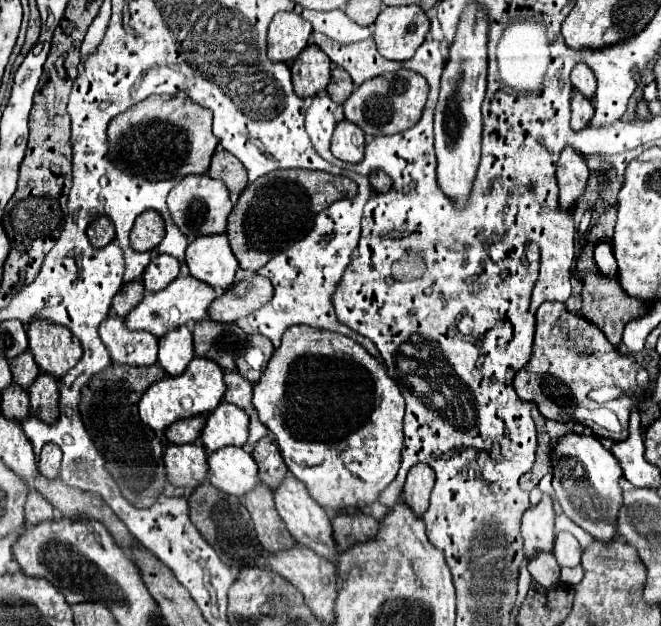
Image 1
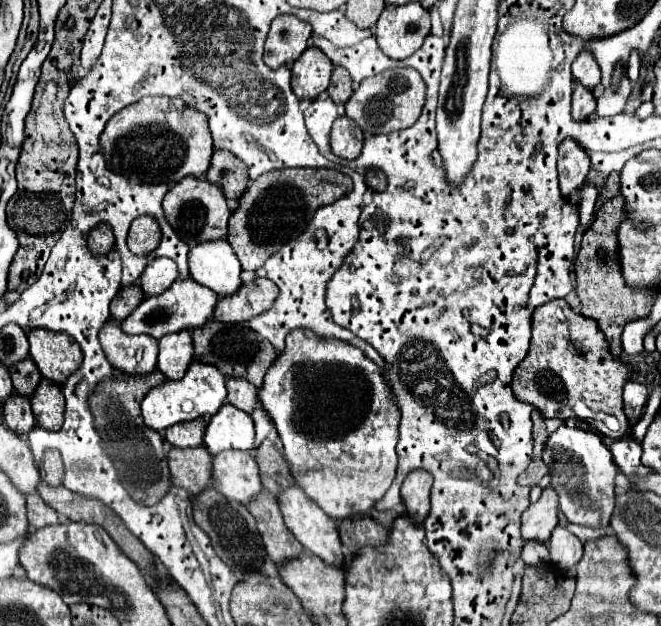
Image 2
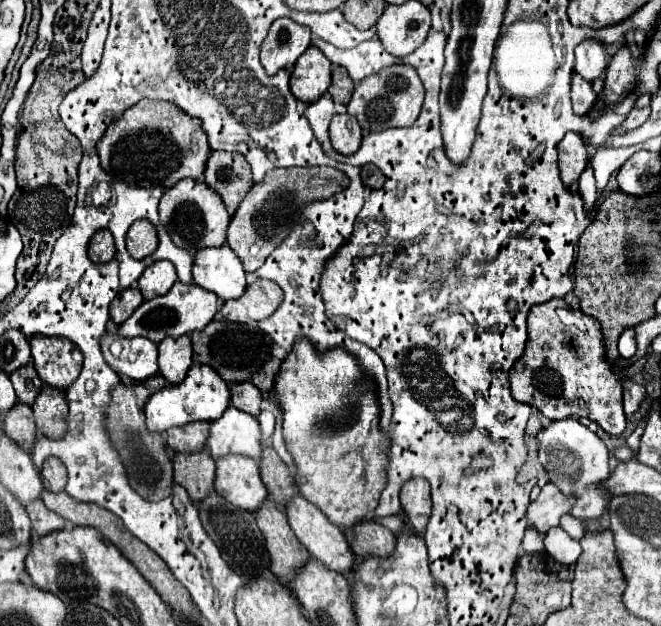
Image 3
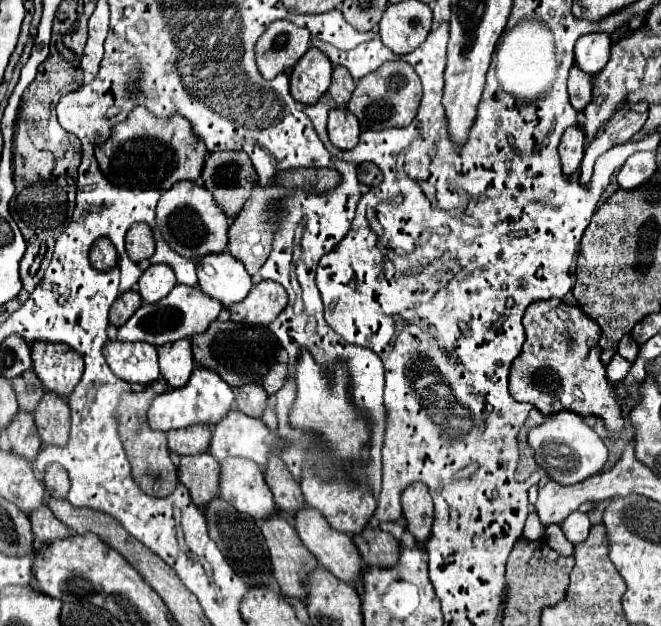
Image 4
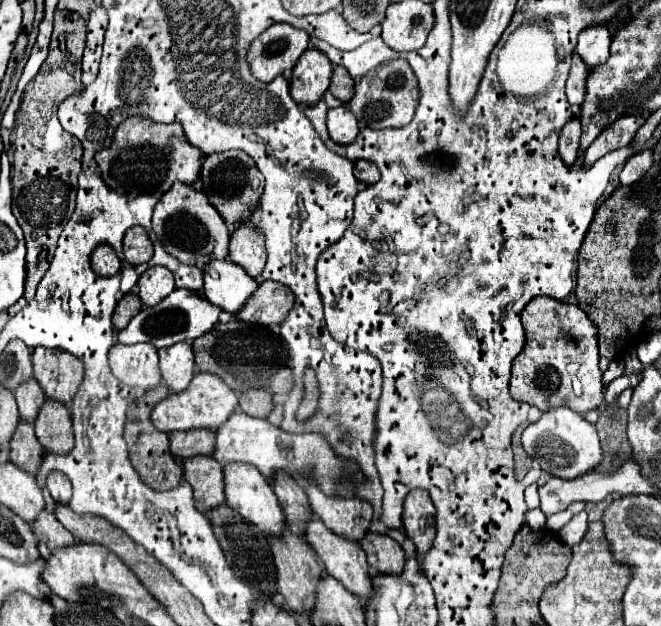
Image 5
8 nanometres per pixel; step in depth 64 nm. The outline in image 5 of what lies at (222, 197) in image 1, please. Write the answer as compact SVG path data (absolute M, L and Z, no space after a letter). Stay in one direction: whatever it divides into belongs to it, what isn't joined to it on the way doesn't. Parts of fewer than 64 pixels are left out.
M176 182L156 204L152 216L152 230L162 240L164 248L170 250L172 256L180 258L180 262L188 262L198 266L200 270L212 258L228 256L228 240L230 232L218 210L208 202L206 194L194 188L194 184Z

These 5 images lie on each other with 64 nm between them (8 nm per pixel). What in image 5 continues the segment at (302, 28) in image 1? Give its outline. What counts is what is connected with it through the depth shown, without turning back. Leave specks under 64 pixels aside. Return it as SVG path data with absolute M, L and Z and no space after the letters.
M272 24L250 46L248 62L260 82L272 82L278 74L292 70L308 48L308 32L290 24Z

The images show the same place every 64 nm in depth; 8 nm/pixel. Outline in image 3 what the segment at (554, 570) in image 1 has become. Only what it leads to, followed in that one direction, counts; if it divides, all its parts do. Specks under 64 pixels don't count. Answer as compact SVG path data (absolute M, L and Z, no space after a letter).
M534 530L526 532L524 536L524 542L522 542L522 548L526 554L544 554L546 548L544 548L544 536L542 534L536 534Z

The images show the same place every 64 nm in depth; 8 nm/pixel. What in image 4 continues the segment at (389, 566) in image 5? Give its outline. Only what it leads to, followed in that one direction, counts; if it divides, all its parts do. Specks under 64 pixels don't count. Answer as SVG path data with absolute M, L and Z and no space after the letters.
M364 528L364 532L356 534L352 540L366 564L392 566L400 556L400 542L380 528Z

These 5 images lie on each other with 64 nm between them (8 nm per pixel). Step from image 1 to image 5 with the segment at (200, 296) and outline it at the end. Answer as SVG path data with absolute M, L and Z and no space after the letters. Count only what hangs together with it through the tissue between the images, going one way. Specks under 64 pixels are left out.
M176 288L172 290L160 304L142 308L124 330L118 332L118 342L120 344L138 344L138 342L148 342L156 348L166 348L176 342L184 340L196 340L200 334L206 334L212 330L212 326L218 322L220 308L208 302L200 292L186 290L186 288Z

